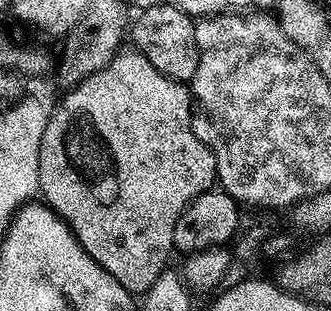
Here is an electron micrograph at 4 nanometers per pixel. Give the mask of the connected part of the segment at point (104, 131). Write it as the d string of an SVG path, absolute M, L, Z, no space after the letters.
M133 47L123 48L108 63L108 67L100 70L96 75L89 77L79 86L75 86L70 92L65 94L66 99L59 103L58 110L49 114L46 126L44 127L44 139L40 139L40 167L38 168L38 193L41 200L50 206L50 209L60 218L64 224L76 235L80 247L120 283L129 293L141 295L160 279L160 275L167 272L168 265L166 260L169 259L170 253L175 252L174 248L174 228L176 219L184 215L188 206L198 198L201 193L209 193L215 188L218 172L216 171L216 159L212 151L203 141L198 138L194 130L195 122L190 121L190 105L192 109L192 93L189 88L181 81L173 81L164 76L148 59L139 53Z

